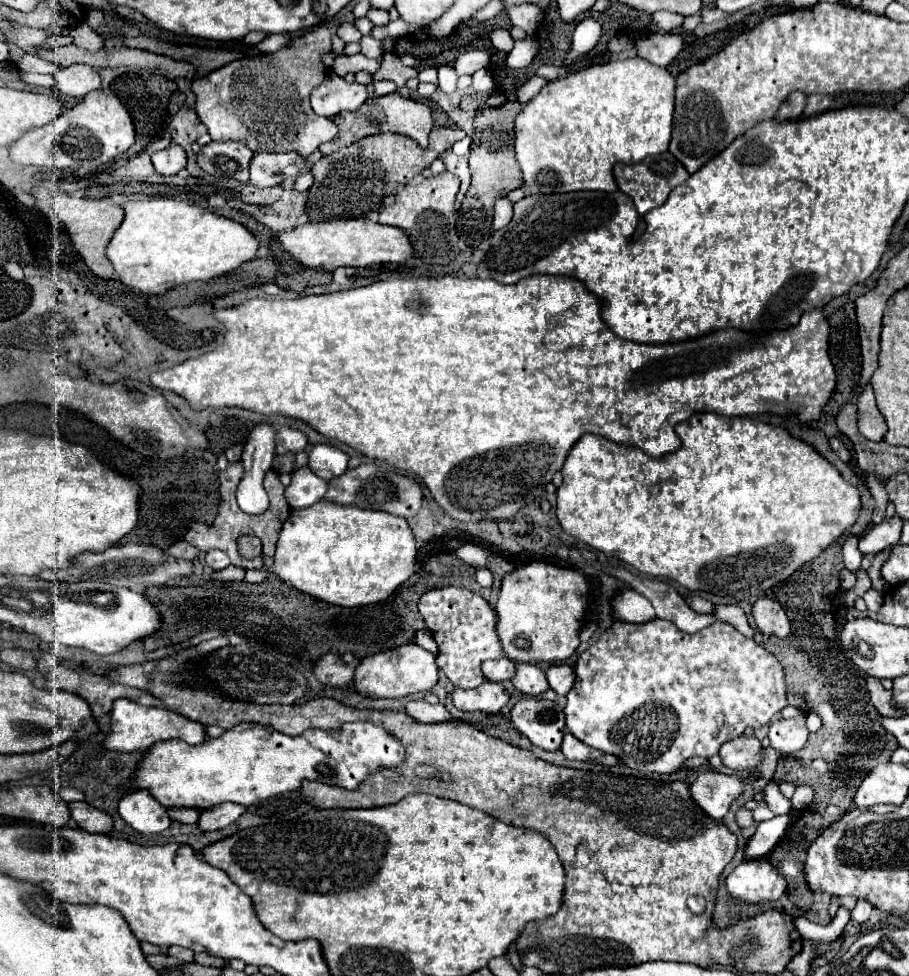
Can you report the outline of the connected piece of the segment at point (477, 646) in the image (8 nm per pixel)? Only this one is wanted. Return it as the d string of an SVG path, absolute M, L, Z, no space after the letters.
M440 587L420 597L418 611L438 645L436 663L454 685L464 689L482 685L484 675L480 671L480 663L486 659L506 657L496 631L496 609L482 595L460 587Z

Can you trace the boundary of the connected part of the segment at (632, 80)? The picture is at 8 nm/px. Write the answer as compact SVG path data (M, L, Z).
M630 57L592 65L550 81L516 115L516 159L530 193L616 191L612 167L668 151L676 77L666 67Z

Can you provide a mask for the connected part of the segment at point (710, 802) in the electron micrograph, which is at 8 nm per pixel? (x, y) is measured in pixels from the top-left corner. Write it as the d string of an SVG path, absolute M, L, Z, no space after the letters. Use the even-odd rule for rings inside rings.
M704 771L690 785L694 801L716 821L720 821L730 805L744 793L744 783L736 775Z

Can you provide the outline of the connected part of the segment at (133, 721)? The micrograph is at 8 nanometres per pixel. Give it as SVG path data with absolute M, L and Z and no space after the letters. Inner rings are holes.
M116 699L112 707L112 733L106 737L104 745L112 751L148 751L154 743L166 739L182 739L190 745L200 745L206 741L206 729L202 723L192 721L176 711L158 709L158 707L144 707L130 699Z

